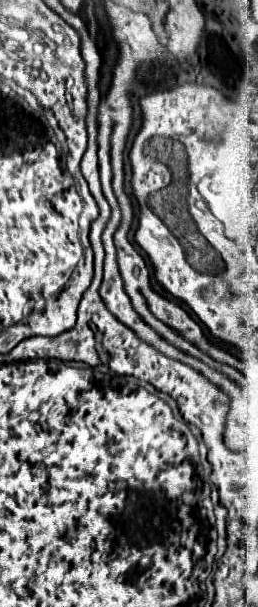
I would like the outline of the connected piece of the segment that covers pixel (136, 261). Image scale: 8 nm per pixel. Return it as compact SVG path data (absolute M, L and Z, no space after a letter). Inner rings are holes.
M120 201L120 207L122 207L122 225L118 227L116 235L114 235L114 243L116 243L116 249L118 249L118 266L121 275L126 277L126 269L130 267L136 267L138 271L142 267L148 267L142 259L142 255L138 253L138 249L128 241L128 231L130 231L130 225L132 225L132 219L134 219L134 209L132 209L132 203L126 205L126 201Z

